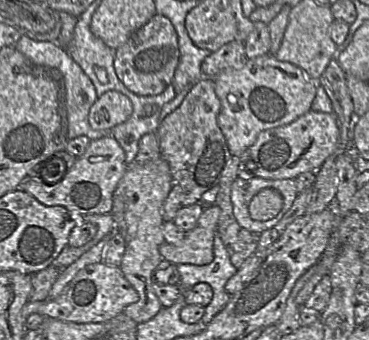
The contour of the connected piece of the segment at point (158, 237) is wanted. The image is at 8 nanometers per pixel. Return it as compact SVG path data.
M160 156L144 164L127 165L113 194L113 201L115 196L121 196L126 206L125 229L120 231L125 239L125 253L119 267L139 295L138 301L128 305L123 313L138 324L152 319L162 308L153 288L153 275L163 259L159 252L164 242L162 206L173 184L169 165Z

